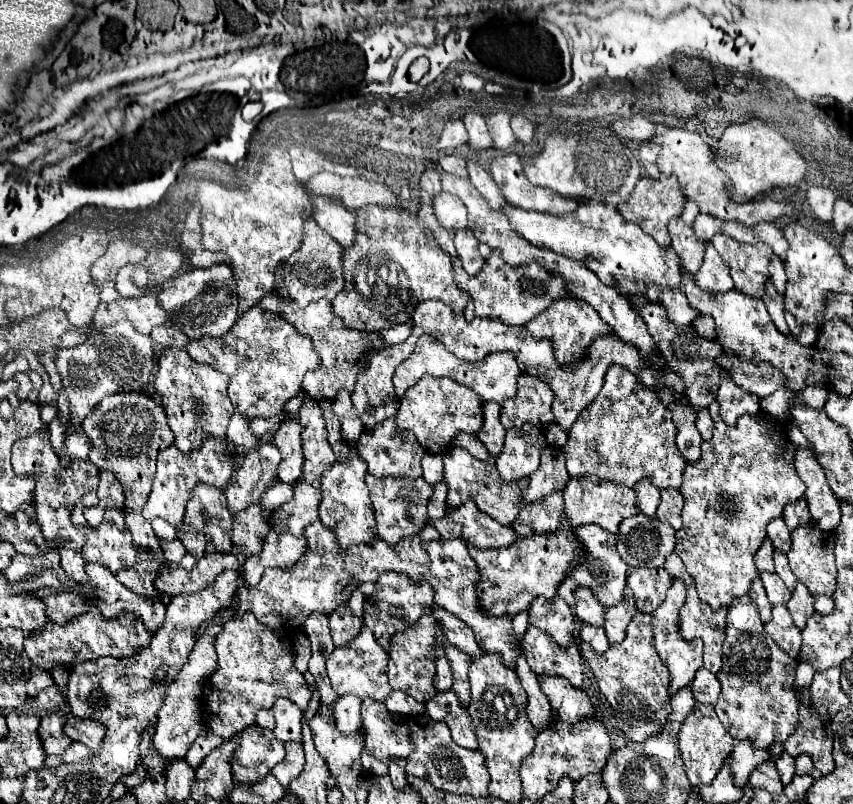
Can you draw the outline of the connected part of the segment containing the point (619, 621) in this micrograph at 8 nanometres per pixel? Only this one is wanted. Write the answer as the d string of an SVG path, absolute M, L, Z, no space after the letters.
M626 588L626 594L624 594L624 600L612 608L606 608L604 612L604 630L606 630L606 636L608 636L608 642L610 644L616 644L616 642L622 642L626 638L626 628L634 616L634 598L632 598L632 592Z

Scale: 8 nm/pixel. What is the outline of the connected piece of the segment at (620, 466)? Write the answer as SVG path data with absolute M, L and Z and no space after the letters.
M624 366L608 368L600 394L578 414L578 420L570 428L568 442L562 452L566 456L566 468L572 478L596 474L602 480L620 482L624 486L634 486L642 478L648 478L656 488L680 488L682 470L686 466L686 458L676 446L676 424L672 422L672 412L660 402L660 398L656 398L652 390L644 388L634 374L624 370Z

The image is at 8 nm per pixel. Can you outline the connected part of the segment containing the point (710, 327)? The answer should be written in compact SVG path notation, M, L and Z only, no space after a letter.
M698 316L692 326L694 326L696 334L700 334L700 338L716 340L716 326L714 326L712 318L708 318L708 316Z

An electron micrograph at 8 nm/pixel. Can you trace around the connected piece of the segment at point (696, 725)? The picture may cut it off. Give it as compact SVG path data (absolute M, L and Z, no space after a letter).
M696 704L692 708L692 712L688 714L688 718L684 720L680 728L678 740L680 740L680 752L682 752L682 760L686 766L686 774L692 786L710 784L714 776L718 774L718 770L722 768L726 756L734 748L734 738L728 734L728 730L724 730L722 722L716 718L714 706L704 706L704 704Z

